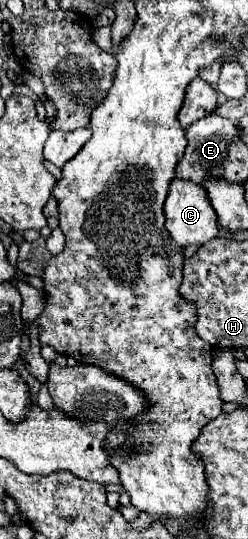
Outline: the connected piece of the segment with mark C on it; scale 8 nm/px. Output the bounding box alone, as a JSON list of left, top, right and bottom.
[164,177,218,247]

